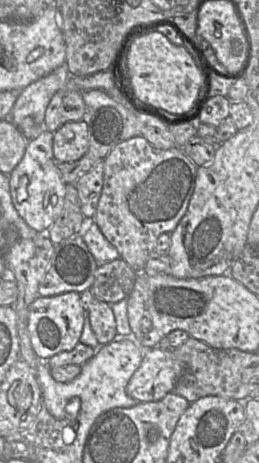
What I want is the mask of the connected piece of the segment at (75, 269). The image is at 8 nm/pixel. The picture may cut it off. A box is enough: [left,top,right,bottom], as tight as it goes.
[38,235,97,297]

